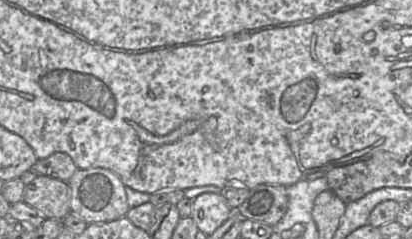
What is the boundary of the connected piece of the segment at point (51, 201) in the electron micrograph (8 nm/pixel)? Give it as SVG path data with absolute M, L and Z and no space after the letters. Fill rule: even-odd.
M38 175L25 185L23 198L29 206L40 211L45 219L63 220L70 212L71 190L68 182Z

